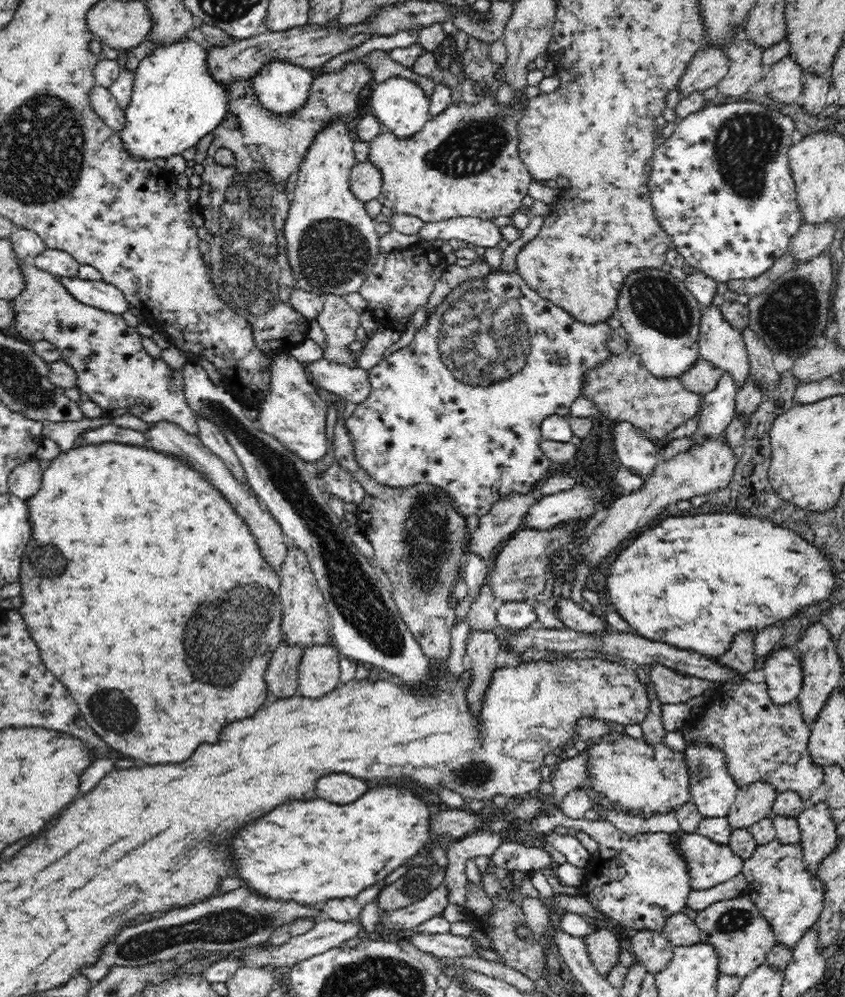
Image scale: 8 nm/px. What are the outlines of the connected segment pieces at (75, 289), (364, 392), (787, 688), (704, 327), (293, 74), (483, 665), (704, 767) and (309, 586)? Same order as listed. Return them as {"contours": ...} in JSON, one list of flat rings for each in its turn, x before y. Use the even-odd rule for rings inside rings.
{"contours":[[[60,277,60,282,70,291,72,297,79,302,94,306,110,314,122,315,132,306,119,287,112,283,102,281,85,281,76,277]],[[325,359,305,364,311,382,320,389,338,394,347,402,359,405,372,392,366,371]],[[784,648,765,658,762,667,769,700,774,705,787,705,801,690,800,660,797,650]],[[713,303,712,306,702,310,702,316,700,321,699,358,708,362,714,369,721,370,723,374,726,373,728,377,732,377,736,388,742,388,750,376,750,366,746,343,744,343,741,330,734,329,721,315,719,307,714,306]],[[274,60,252,78,252,88,266,110,294,116,306,106,316,75,311,69]],[[472,629,467,640,466,654,469,667,469,678,472,682,465,686,464,696,468,698,472,712,478,714,482,708,488,685,491,684,490,678,495,674,496,656,500,650,500,643,496,637,495,630,478,631]],[[686,746,684,750,688,763,690,763,691,794,697,810,702,818,727,817,729,808,732,807,739,787,728,776,725,768,725,760,718,748,705,748,705,746]],[[300,549,287,550,286,558,279,572,281,640,291,648,310,648,312,645,326,645,328,642,332,642,330,613,316,578,313,577,305,560,304,552,301,552]]]}

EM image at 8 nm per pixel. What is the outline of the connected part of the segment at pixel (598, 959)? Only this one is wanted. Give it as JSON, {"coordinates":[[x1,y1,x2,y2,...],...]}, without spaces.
{"coordinates":[[610,928,598,929,583,939,592,966,602,977,607,977,610,970,620,960,620,937]]}

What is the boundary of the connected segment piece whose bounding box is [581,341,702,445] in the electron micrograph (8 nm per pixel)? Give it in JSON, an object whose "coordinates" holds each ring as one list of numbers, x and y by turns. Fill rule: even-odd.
{"coordinates":[[630,341,622,354,612,353,598,369,589,371,588,384,581,396,590,399,608,420,632,423,642,429,652,443,660,445,665,443,668,433,699,414,702,399,698,393,686,390,678,377,653,377,642,365]]}

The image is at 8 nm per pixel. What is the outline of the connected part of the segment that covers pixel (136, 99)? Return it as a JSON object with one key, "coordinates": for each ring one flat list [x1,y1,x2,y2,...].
{"coordinates":[[194,34,174,44,156,46,139,62,133,71,133,92,124,111,123,127,118,132,125,154,137,160,167,160,174,154,182,154,187,148,197,146,204,135,212,133,216,126,220,126,229,108,228,89,212,80,205,70,205,47,207,44]]}

